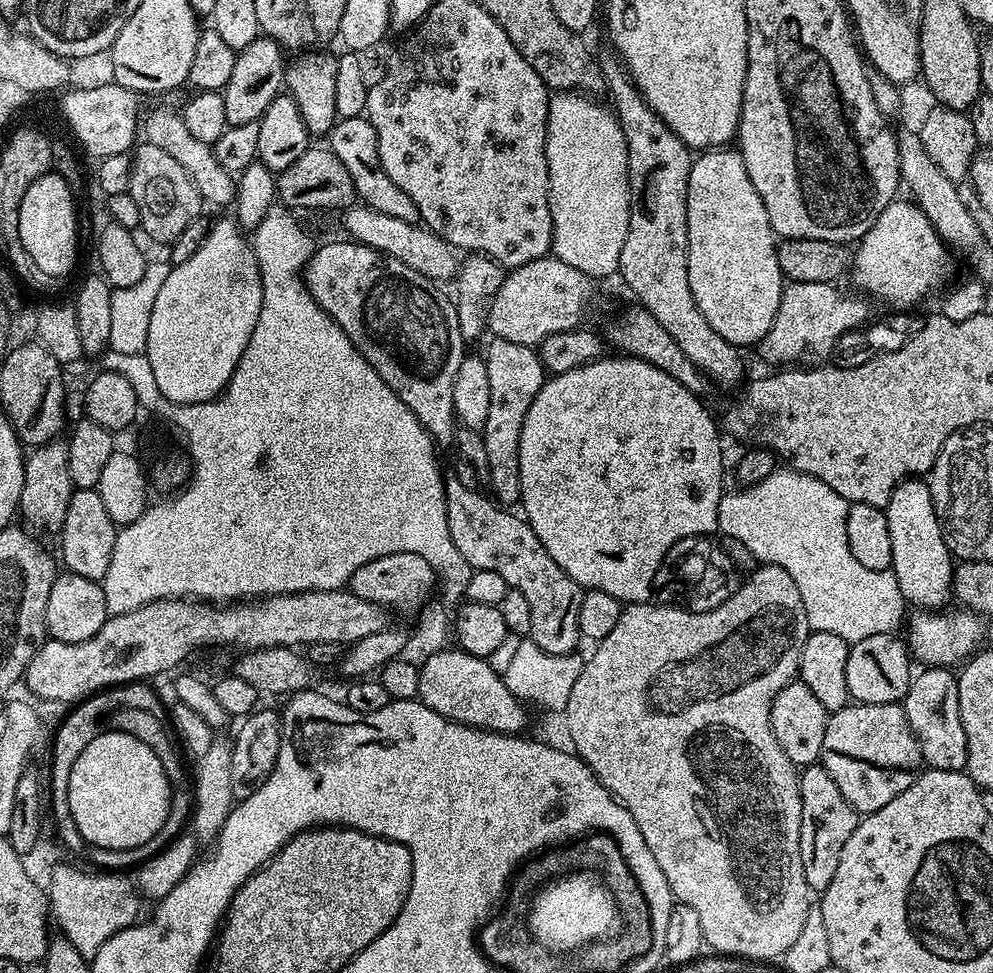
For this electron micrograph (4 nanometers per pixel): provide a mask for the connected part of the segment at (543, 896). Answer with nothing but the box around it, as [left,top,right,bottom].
[526,873,623,956]

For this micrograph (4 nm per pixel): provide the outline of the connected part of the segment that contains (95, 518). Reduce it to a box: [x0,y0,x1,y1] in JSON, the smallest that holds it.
[58,488,118,581]

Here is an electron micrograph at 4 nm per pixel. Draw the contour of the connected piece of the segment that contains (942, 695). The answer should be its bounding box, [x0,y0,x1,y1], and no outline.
[902,668,968,772]

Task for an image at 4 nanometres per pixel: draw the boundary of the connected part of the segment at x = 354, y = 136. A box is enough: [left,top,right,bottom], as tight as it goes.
[326,115,420,224]

